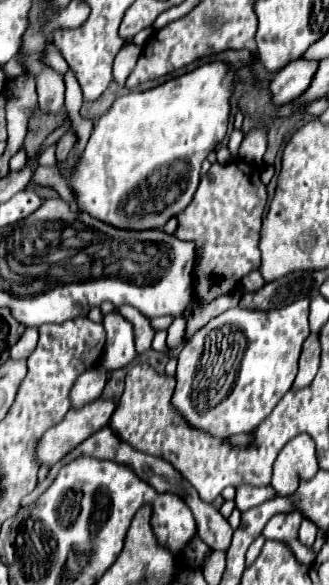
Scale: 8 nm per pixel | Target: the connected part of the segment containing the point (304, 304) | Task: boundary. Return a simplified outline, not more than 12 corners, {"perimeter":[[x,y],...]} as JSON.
{"perimeter":[[309,297],[227,309],[177,357],[173,407],[253,431],[291,389]]}

